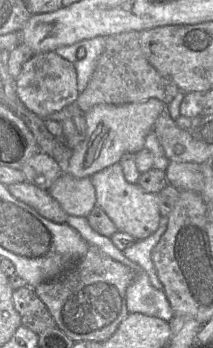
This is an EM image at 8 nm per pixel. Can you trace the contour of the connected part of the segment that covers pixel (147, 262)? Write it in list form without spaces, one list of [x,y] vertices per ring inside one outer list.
[[[161,216],[159,227],[154,233],[144,239],[137,240],[122,251],[125,257],[137,263],[145,270],[149,276],[151,285],[158,290],[163,290],[163,285],[157,276],[151,259],[151,252],[166,231],[167,223],[168,217]]]

